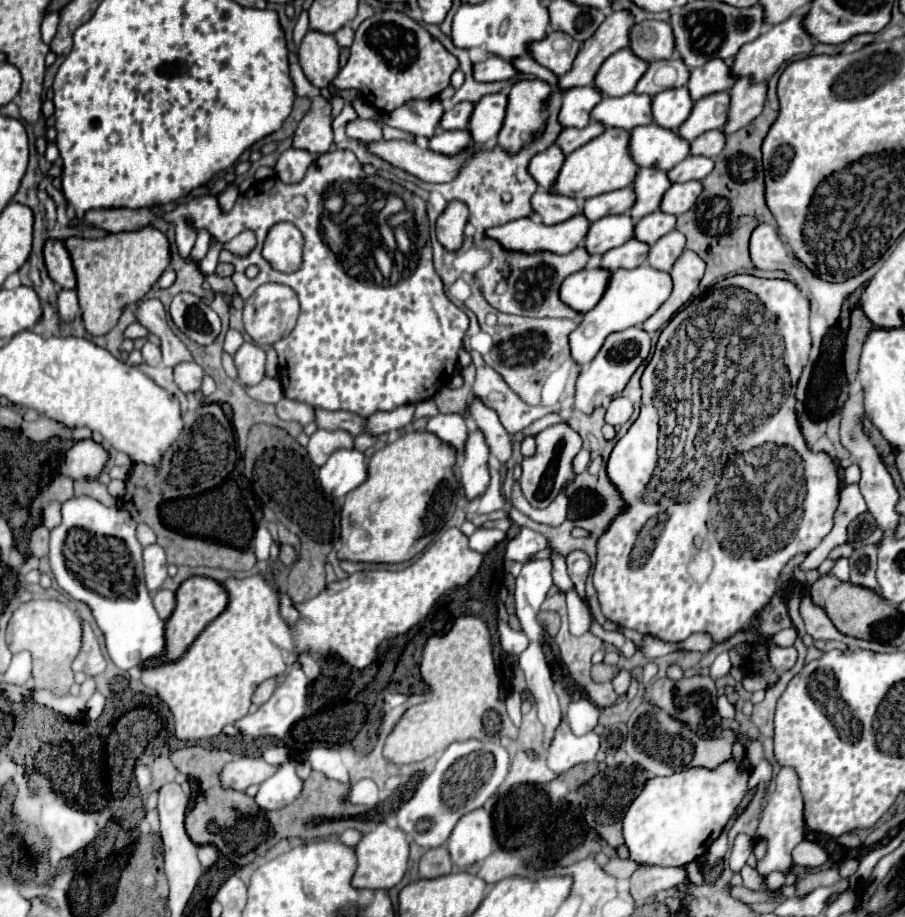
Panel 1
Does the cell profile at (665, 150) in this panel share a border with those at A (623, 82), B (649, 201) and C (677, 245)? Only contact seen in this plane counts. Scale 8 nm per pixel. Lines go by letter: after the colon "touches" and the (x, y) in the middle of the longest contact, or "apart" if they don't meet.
A: apart
B: touches (654, 167)
C: apart

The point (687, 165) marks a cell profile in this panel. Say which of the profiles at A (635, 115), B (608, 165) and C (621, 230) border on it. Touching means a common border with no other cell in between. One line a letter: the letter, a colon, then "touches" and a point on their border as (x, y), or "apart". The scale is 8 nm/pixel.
A: apart
B: apart
C: apart

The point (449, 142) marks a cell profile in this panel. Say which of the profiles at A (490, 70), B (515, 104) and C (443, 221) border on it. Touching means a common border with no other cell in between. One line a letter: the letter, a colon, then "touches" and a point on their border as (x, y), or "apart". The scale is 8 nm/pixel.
A: apart
B: apart
C: apart

